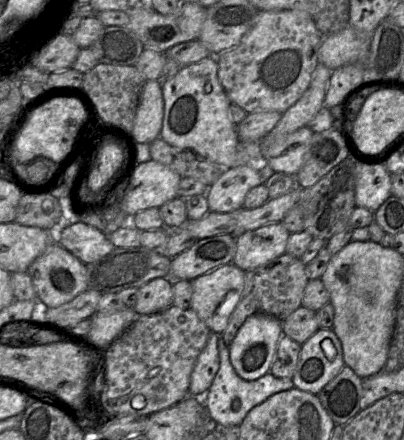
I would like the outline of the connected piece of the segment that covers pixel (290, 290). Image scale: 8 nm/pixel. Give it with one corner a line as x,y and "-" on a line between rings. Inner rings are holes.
285,253
271,262
245,272
245,284
235,310
230,316
226,329
221,333
224,343
229,346
246,318
255,313
264,313
283,322
291,313
302,306
305,287
309,279
306,265
300,258

